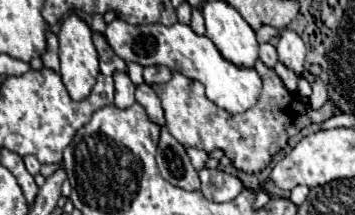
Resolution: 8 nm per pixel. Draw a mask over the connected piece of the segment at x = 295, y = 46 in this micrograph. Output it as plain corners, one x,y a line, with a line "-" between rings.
289,28
281,30
281,38
277,44
279,62
285,64
289,70
293,70
297,76
303,74
303,62
305,62
305,44
303,40

